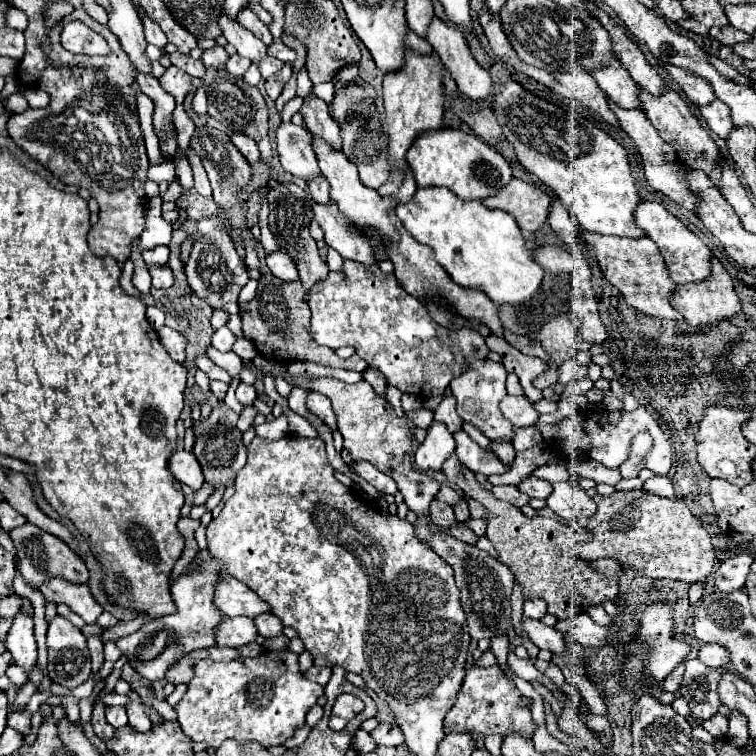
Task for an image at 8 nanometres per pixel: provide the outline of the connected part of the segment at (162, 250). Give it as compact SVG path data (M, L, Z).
M160 245L160 247L154 247L150 251L144 251L142 257L146 261L146 265L166 265L168 263L168 247L166 245Z

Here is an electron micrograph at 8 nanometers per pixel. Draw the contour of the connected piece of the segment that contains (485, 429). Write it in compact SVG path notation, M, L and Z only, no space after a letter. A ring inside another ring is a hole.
M470 359L468 361L468 369L456 377L452 383L450 383L450 389L452 389L452 395L456 397L456 409L458 409L458 415L472 423L478 431L482 431L492 443L500 443L500 441L512 441L514 439L514 425L502 415L498 403L502 401L502 397L506 395L506 369L500 365L500 363L494 363L490 359L486 361L480 361L480 359Z

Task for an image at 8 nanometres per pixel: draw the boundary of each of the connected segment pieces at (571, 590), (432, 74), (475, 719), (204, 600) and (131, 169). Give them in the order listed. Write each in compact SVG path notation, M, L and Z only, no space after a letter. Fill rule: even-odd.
M452 455L444 467L444 475L466 495L476 499L486 507L486 537L492 541L494 549L498 551L498 559L514 573L524 601L530 597L542 597L548 605L548 613L556 619L564 621L578 613L586 613L594 605L602 605L606 601L618 599L618 585L610 583L606 577L596 573L586 559L578 557L576 545L590 539L590 533L582 525L570 525L566 521L548 519L548 517L536 517L528 519L522 515L520 509L514 505L500 501L492 495L492 491L484 489L474 473L466 469L456 455Z
M410 49L406 51L406 65L402 71L384 75L384 109L386 109L386 123L388 123L388 167L390 171L400 171L404 175L404 181L400 189L392 195L394 205L406 203L416 193L416 183L410 173L410 167L406 163L406 151L412 147L412 143L426 131L440 131L442 117L444 117L444 105L442 105L442 83L440 83L440 61L434 55L418 55Z
M470 665L466 669L462 689L460 689L452 709L444 717L444 731L446 731L446 735L476 731L482 735L498 733L504 737L506 733L512 733L518 729L520 733L530 737L536 729L532 723L532 717L530 717L530 707L518 707L518 699L520 699L520 691L508 683L508 677L504 675L502 669L498 669L498 665L492 665L488 669Z
M210 557L208 561L202 563L202 569L198 571L192 571L188 575L180 575L180 579L176 579L170 587L170 593L172 593L172 601L176 603L176 613L172 615L164 615L164 617L156 617L156 619L150 619L146 621L136 633L132 635L126 635L122 639L116 641L116 647L122 651L122 655L128 657L128 663L134 667L136 673L140 673L142 677L146 677L148 681L162 681L164 679L164 673L170 665L174 665L184 653L190 653L194 649L204 649L204 647L214 647L214 625L222 619L222 613L212 605L212 597L214 597L214 585L216 585L216 571L220 573L222 567ZM160 631L166 631L168 633L168 645L164 647L164 651L144 663L138 659L138 653L148 647L152 643L152 639L160 633Z
M48 65L40 75L40 89L50 95L50 105L46 109L32 109L28 107L24 113L12 115L8 119L8 133L10 137L26 151L32 159L40 161L46 169L50 169L60 181L78 185L90 191L90 195L100 205L100 219L88 233L88 245L94 255L98 257L114 257L116 261L124 263L130 257L132 241L140 237L146 225L146 199L144 199L144 183L146 171L150 167L142 129L138 121L132 117L124 101L112 93L108 85L102 83L102 73L94 73L92 69L56 69Z

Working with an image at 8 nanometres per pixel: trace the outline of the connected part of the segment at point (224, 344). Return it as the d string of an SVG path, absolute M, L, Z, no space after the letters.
M220 327L220 329L212 335L212 345L214 345L218 351L232 351L234 339L236 339L236 335L234 335L228 327Z

